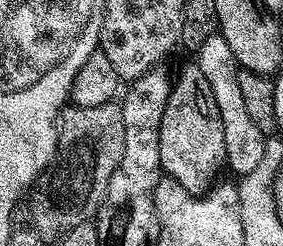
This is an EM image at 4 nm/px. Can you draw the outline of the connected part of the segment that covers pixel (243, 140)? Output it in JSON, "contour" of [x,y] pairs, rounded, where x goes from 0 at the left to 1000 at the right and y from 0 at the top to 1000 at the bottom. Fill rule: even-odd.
{"contour":[[[760,138],[731,154],[714,195],[689,211],[686,252],[714,285],[717,309],[728,313],[728,333],[742,346],[742,370],[756,382],[756,415],[770,427],[770,480],[784,480],[792,642],[802,679],[820,679],[834,695],[830,711],[837,720],[883,707],[883,691],[912,679],[912,659],[926,646],[940,541],[912,528],[912,512],[898,512],[898,492],[869,447],[855,366],[841,350],[841,301],[852,272],[834,256],[827,203],[813,203],[799,154]]]}

